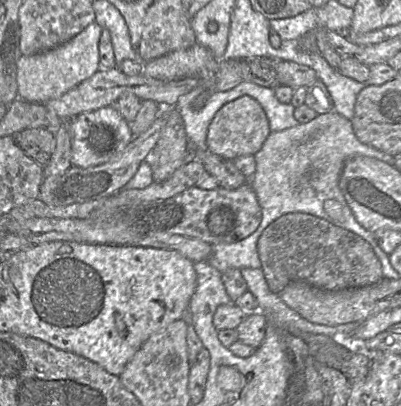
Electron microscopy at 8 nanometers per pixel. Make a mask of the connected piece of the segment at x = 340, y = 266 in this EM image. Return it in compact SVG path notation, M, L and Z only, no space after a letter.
M288 213L269 224L257 242L261 270L269 289L280 294L293 281L327 291L373 285L383 278L371 245L357 234L306 213Z

